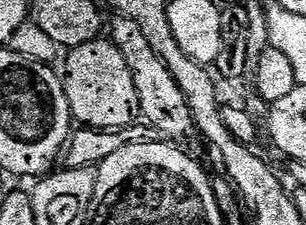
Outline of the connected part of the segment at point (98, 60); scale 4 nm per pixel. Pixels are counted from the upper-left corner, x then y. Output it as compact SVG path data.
M98 37L89 43L84 43L72 48L65 59L65 71L63 70L63 82L67 101L69 102L69 114L78 124L98 129L120 129L136 124L137 114L143 110L141 94L137 91L137 84L133 79L133 70L128 61L116 45L108 38Z

